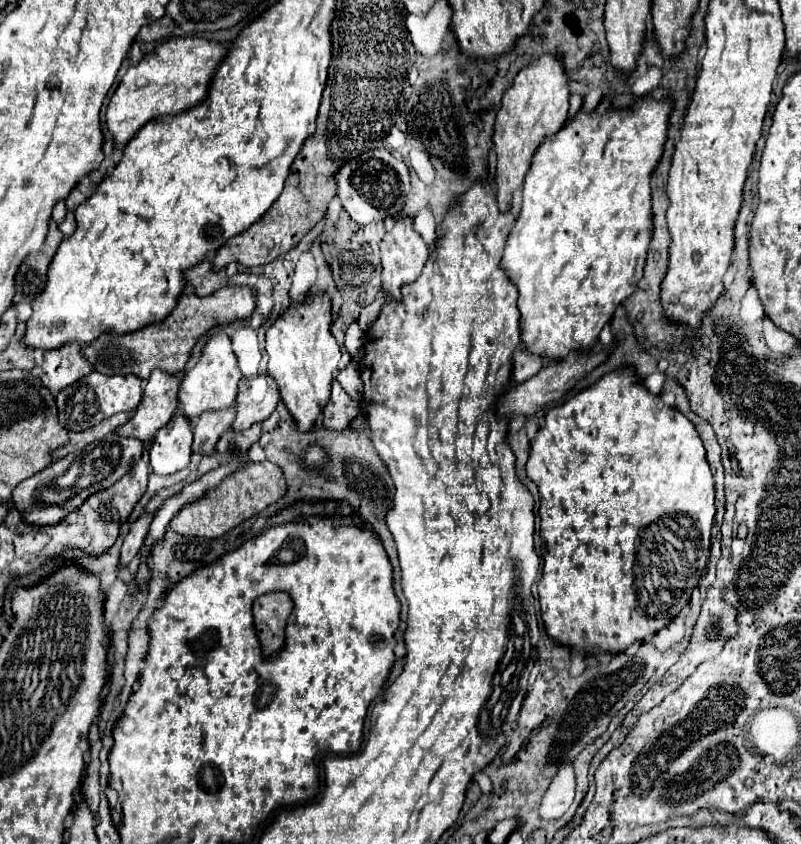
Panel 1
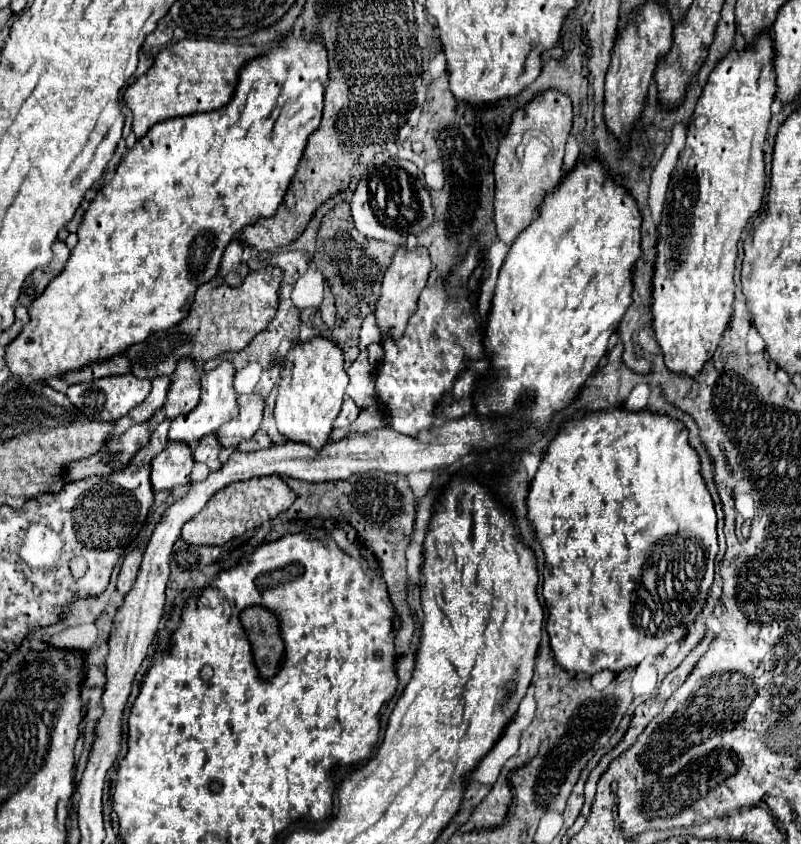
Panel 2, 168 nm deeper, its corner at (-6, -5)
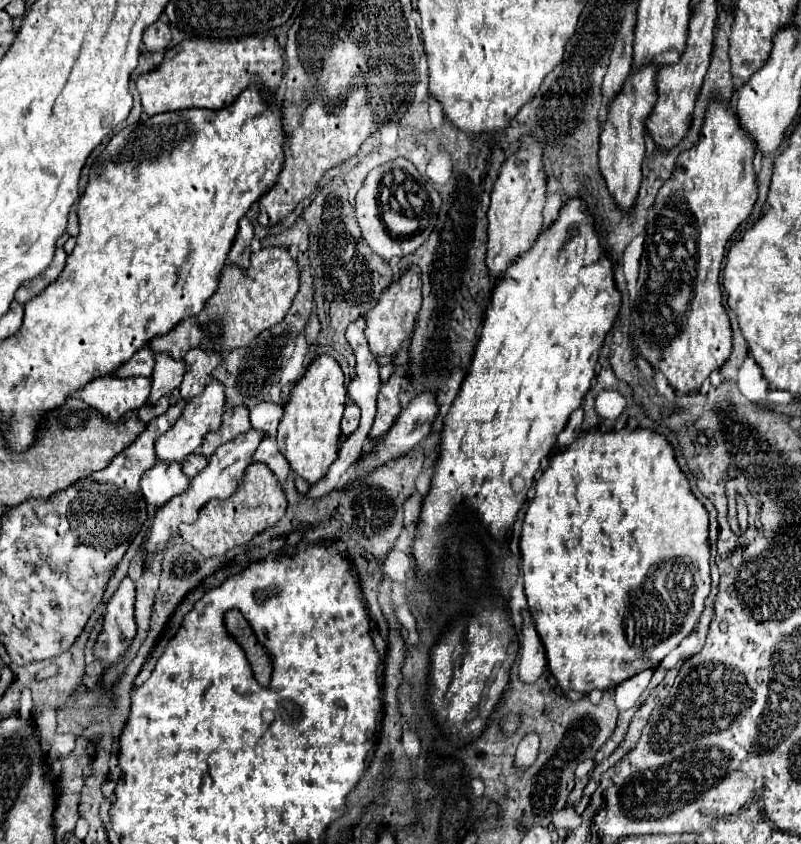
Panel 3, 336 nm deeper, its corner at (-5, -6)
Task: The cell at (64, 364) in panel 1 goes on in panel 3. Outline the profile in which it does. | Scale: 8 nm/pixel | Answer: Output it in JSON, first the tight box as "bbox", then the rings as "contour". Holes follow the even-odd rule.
{"bbox":[114,347,154,377],"contour":[[[150,347],[140,349],[130,361],[126,361],[114,375],[118,377],[150,377],[154,369],[154,353]]]}

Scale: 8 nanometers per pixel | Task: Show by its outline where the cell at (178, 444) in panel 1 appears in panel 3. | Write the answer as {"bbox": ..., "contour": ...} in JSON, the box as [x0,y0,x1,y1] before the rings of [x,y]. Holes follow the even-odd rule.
{"bbox":[140,463,188,511],"contour":[[[156,463],[148,469],[140,481],[140,489],[148,511],[156,511],[166,505],[172,497],[182,495],[188,487],[186,475],[182,475],[182,463],[178,467],[166,467],[166,463]]]}

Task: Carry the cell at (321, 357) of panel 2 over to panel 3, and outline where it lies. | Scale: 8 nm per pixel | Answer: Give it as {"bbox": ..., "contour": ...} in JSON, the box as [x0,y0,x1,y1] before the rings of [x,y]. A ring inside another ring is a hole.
{"bbox":[278,355,346,483],"contour":[[[320,355],[308,367],[306,375],[292,387],[290,399],[284,407],[284,417],[278,425],[278,447],[288,459],[290,469],[300,475],[306,483],[318,483],[338,459],[340,443],[340,419],[344,413],[346,389],[344,373],[334,357]]]}

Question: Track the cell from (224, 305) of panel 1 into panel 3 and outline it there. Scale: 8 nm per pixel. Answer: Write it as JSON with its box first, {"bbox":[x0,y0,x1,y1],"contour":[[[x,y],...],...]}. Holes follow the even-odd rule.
{"bbox":[150,247,300,359],"contour":[[[264,247],[252,255],[252,265],[244,271],[238,265],[226,265],[222,269],[218,291],[210,297],[206,307],[184,321],[172,331],[150,341],[154,353],[168,353],[174,359],[182,359],[192,347],[202,347],[210,353],[228,353],[234,347],[246,347],[260,331],[278,323],[292,305],[298,293],[300,271],[290,251],[284,247]]]}

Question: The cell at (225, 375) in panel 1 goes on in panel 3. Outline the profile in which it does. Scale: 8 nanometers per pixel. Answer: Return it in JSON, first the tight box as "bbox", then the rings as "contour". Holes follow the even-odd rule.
{"bbox":[154,381,224,461],"contour":[[[212,381],[200,395],[196,395],[194,399],[188,401],[188,405],[184,407],[180,419],[170,427],[170,431],[166,431],[164,435],[160,435],[154,443],[154,451],[156,451],[156,459],[158,461],[184,461],[190,453],[196,453],[198,447],[202,445],[202,439],[208,431],[218,431],[220,423],[222,423],[222,411],[224,411],[224,387],[218,381]]]}

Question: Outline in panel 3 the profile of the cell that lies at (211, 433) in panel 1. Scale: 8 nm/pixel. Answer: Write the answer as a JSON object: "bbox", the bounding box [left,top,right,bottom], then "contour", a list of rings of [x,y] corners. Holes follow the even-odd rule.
{"bbox":[182,453,208,479],"contour":[[[194,453],[194,455],[190,455],[190,459],[186,459],[186,463],[182,463],[182,471],[188,479],[192,479],[196,473],[200,473],[206,467],[206,463],[208,463],[206,457]]]}

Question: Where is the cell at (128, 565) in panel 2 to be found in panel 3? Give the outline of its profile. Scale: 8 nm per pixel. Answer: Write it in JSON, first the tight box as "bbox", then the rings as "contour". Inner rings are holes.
{"bbox":[94,577,136,669],"contour":[[[124,577],[118,591],[110,597],[104,613],[102,631],[94,645],[94,657],[108,669],[118,663],[136,635],[134,623],[134,583]]]}

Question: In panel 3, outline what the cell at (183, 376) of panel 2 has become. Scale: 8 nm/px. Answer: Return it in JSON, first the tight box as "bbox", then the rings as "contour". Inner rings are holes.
{"bbox":[172,347,222,399],"contour":[[[198,347],[190,349],[184,357],[186,361],[186,373],[180,383],[180,387],[172,393],[176,399],[192,399],[194,395],[200,395],[202,389],[212,381],[212,371],[222,363],[220,353],[208,353]]]}

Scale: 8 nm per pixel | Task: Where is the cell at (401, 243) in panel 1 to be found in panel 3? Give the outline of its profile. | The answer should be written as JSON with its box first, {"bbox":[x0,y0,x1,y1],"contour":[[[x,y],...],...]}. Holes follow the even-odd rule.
{"bbox":[366,267,422,357],"contour":[[[410,267],[408,271],[402,273],[398,281],[394,281],[384,293],[378,305],[366,315],[366,339],[370,345],[370,351],[374,357],[380,355],[396,355],[404,341],[408,341],[412,329],[414,329],[414,319],[418,315],[418,307],[422,303],[422,281],[418,275],[418,267]]]}

